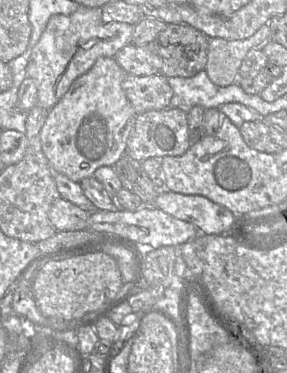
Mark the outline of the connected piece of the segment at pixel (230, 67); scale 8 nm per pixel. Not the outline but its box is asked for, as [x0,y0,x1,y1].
[205,24,270,87]

